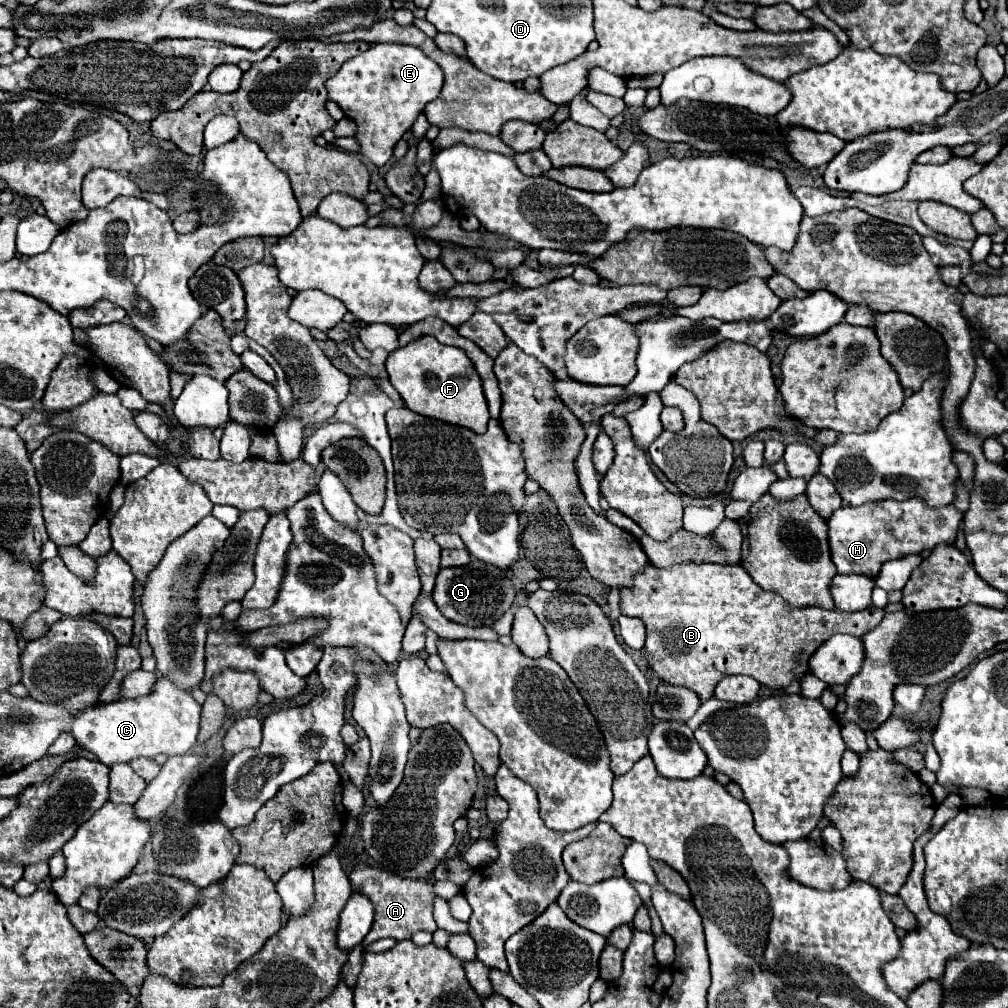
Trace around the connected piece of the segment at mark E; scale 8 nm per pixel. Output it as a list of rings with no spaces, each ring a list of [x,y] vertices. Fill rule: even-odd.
[[[373,44],[363,54],[347,60],[343,68],[325,82],[325,86],[329,98],[339,104],[349,120],[355,120],[355,138],[361,144],[363,156],[367,156],[375,166],[383,166],[391,158],[393,146],[423,112],[423,106],[439,96],[443,72],[415,46]]]

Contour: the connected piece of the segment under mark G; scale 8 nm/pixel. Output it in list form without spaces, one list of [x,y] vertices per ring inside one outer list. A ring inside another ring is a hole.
[[[473,558],[467,566],[441,568],[433,590],[433,602],[437,604],[441,614],[453,622],[465,626],[493,626],[495,620],[499,620],[499,616],[509,610],[515,594],[517,590],[513,582],[503,572],[497,572],[495,568],[491,568],[491,564],[483,564]]]

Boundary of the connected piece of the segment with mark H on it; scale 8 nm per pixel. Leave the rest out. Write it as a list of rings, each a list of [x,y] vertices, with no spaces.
[[[909,498],[903,502],[881,500],[863,506],[841,506],[827,520],[831,560],[839,574],[863,574],[875,578],[887,560],[921,554],[939,544],[955,544],[963,512],[953,504],[929,508],[923,498]]]

